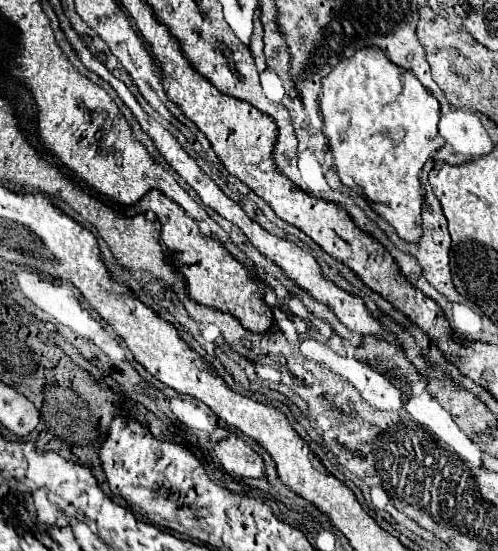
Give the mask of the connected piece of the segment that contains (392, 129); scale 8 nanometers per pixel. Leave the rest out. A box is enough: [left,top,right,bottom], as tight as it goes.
[320,47,444,241]

